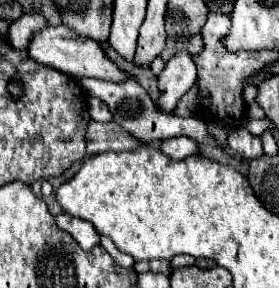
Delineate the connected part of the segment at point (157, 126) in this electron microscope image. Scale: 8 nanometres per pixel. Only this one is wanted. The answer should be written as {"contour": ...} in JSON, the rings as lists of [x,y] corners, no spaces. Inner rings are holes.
{"contour":[[[83,78],[79,80],[79,84],[87,90],[87,94],[91,96],[97,96],[101,98],[107,106],[109,106],[109,112],[113,114],[113,122],[117,122],[123,130],[127,130],[131,136],[135,136],[137,140],[145,142],[145,144],[151,144],[151,142],[159,142],[159,140],[167,140],[167,138],[173,138],[173,136],[189,136],[193,138],[195,142],[201,142],[201,144],[213,144],[215,146],[215,140],[209,136],[207,132],[207,126],[203,124],[197,118],[190,116],[188,118],[179,118],[171,112],[165,112],[161,110],[151,98],[149,94],[145,92],[145,88],[137,82],[137,80],[127,80],[123,84],[113,84],[113,82],[105,82],[105,80],[95,80],[95,78]]]}

